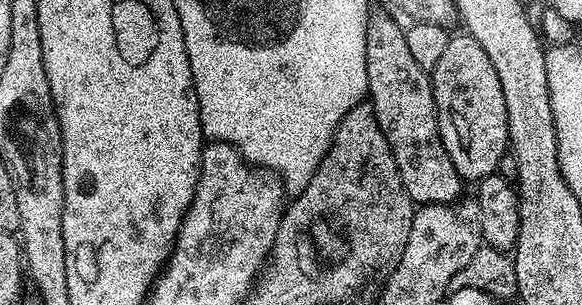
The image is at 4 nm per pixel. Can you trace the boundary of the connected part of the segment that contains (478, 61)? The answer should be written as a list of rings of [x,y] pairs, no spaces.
[[[466,35],[452,36],[430,75],[441,143],[445,151],[449,151],[457,175],[461,175],[464,182],[477,183],[496,172],[501,159],[509,152],[501,79],[497,79],[497,71],[493,71],[493,63],[489,63],[489,55],[485,55],[481,43]]]

